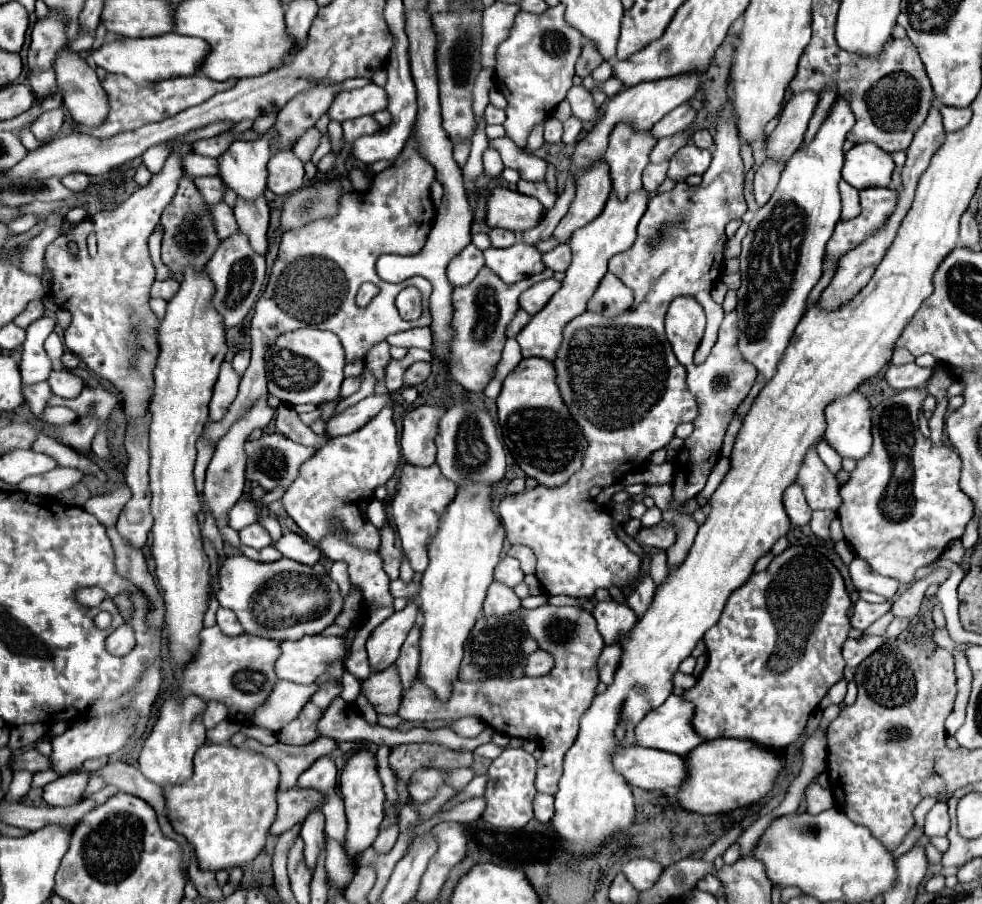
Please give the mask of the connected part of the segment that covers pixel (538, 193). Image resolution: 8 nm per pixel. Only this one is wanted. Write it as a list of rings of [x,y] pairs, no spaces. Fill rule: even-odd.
[[[519,180],[519,182],[517,182],[517,190],[519,190],[521,194],[527,194],[527,196],[537,198],[537,200],[543,204],[545,210],[551,210],[553,204],[555,204],[555,200],[557,200],[557,196],[547,190],[547,184],[545,184],[545,182],[535,184],[535,182],[527,182],[527,180]]]

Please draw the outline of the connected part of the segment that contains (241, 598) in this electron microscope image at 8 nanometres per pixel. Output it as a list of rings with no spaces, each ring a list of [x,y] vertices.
[[[229,556],[219,568],[217,600],[221,608],[237,614],[247,634],[271,640],[299,640],[305,634],[319,634],[333,624],[341,612],[343,598],[329,576],[317,574],[311,566],[281,558],[265,564],[247,556]]]

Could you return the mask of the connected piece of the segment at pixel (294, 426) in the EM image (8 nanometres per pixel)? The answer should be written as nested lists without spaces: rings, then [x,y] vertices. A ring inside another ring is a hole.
[[[279,404],[279,408],[277,408],[277,430],[283,436],[289,436],[291,440],[301,442],[305,446],[313,446],[313,448],[321,448],[325,442],[329,442],[327,436],[319,436],[309,426],[305,426],[299,420],[293,406],[289,406],[289,404]]]

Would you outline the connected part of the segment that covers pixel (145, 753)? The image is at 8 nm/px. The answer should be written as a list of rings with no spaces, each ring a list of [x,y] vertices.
[[[187,696],[181,702],[167,700],[161,706],[161,716],[153,726],[151,734],[143,742],[139,754],[139,770],[147,776],[147,780],[155,782],[157,786],[169,784],[183,784],[193,774],[193,756],[205,744],[205,726],[199,722],[203,708],[203,700],[197,696]]]

